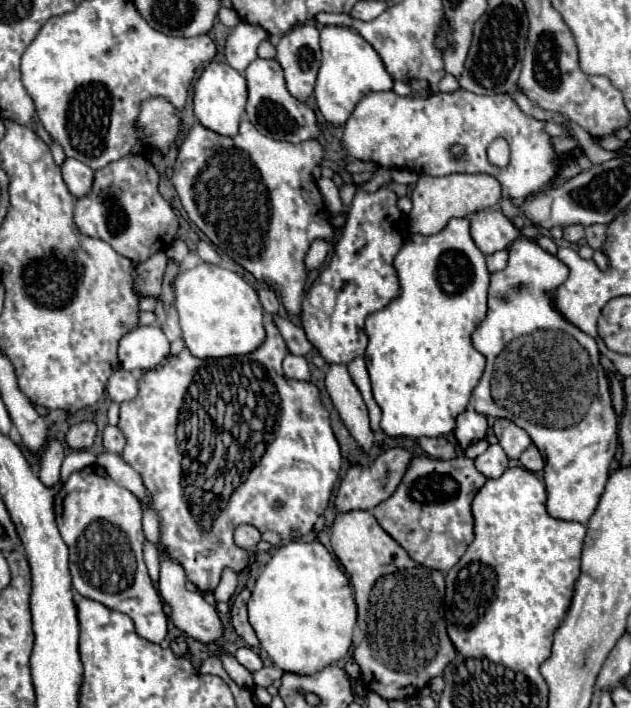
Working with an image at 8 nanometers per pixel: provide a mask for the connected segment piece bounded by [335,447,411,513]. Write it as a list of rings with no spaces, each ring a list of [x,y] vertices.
[[[397,447],[397,449],[389,449],[389,451],[381,453],[375,461],[369,463],[369,467],[367,465],[349,467],[349,471],[345,473],[345,477],[337,489],[337,495],[335,495],[335,511],[337,513],[347,513],[347,511],[355,511],[355,509],[371,511],[373,507],[377,507],[381,501],[385,501],[389,495],[393,495],[393,491],[401,483],[405,467],[409,465],[409,459],[411,459],[411,455],[405,449]]]

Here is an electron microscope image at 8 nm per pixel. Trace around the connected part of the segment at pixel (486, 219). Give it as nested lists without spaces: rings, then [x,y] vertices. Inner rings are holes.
[[[499,209],[477,211],[469,219],[473,241],[485,255],[507,249],[521,235],[521,231],[515,229],[513,223]]]

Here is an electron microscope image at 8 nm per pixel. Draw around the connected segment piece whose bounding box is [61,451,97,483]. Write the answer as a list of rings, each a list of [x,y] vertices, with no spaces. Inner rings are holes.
[[[73,451],[65,457],[63,461],[63,467],[61,467],[61,483],[73,473],[73,471],[79,471],[81,467],[87,467],[87,465],[93,465],[95,463],[95,455],[89,453],[89,451]]]

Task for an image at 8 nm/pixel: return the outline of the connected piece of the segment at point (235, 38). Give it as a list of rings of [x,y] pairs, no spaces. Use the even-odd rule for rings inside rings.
[[[241,21],[227,37],[227,45],[225,45],[227,63],[239,73],[243,73],[249,67],[249,63],[257,59],[257,45],[267,37],[269,33],[263,27]]]

